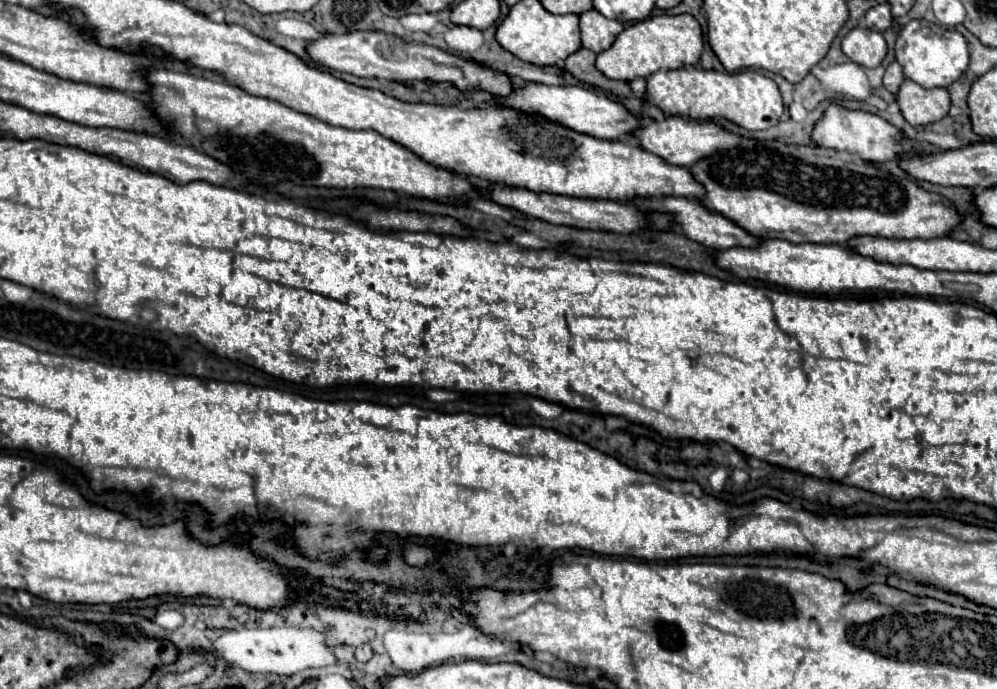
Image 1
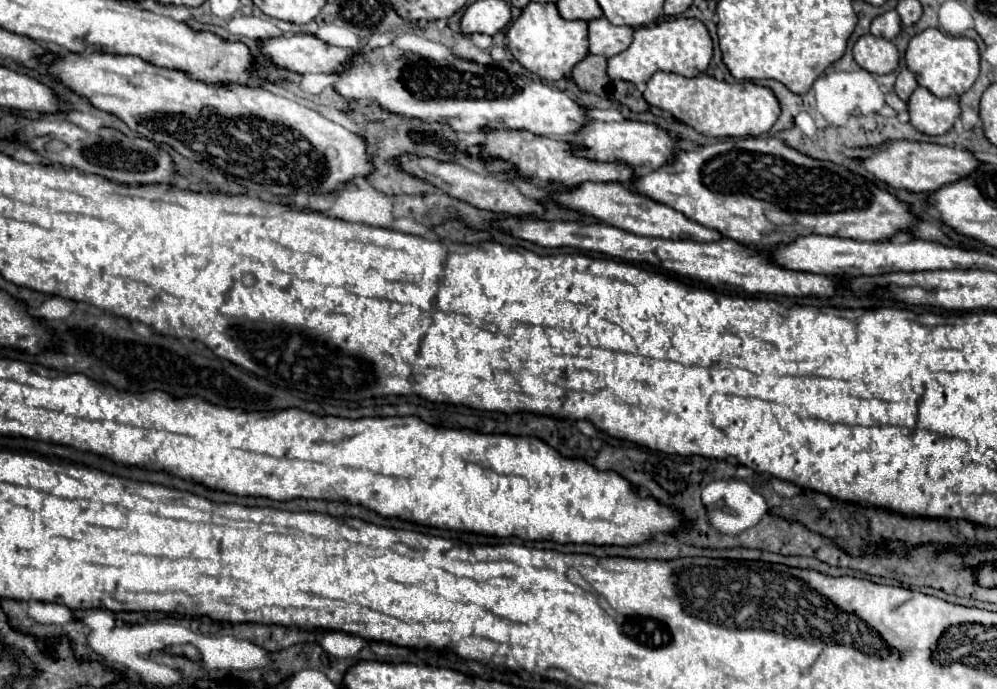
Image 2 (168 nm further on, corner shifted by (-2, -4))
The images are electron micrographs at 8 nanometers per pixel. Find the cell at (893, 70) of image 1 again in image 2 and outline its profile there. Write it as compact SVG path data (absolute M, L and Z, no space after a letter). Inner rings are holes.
M902 69L898 73L898 79L896 79L896 93L902 101L908 101L910 95L914 93L914 89L918 87L918 81L916 81L916 75L908 69Z

